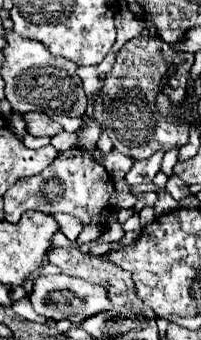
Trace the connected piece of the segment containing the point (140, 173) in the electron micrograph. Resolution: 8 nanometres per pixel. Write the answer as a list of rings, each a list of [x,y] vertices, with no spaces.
[[[157,151],[157,155],[145,159],[145,161],[135,161],[133,167],[129,169],[129,173],[125,175],[125,181],[129,187],[133,185],[141,185],[141,183],[151,183],[153,177],[157,175],[157,171],[161,169],[161,151]]]

